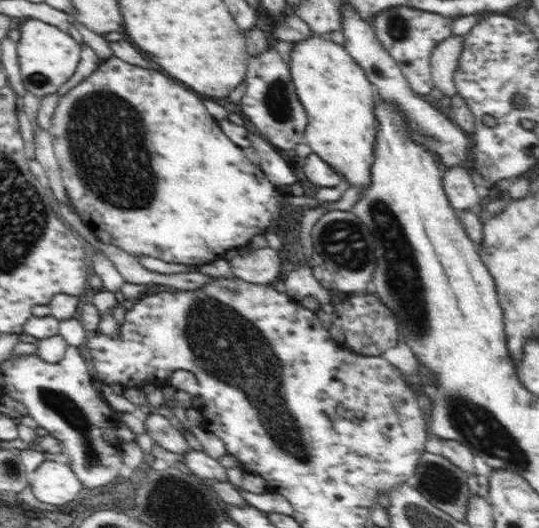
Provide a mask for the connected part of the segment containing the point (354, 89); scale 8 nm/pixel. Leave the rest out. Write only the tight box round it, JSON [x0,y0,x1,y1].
[288,34,380,188]

